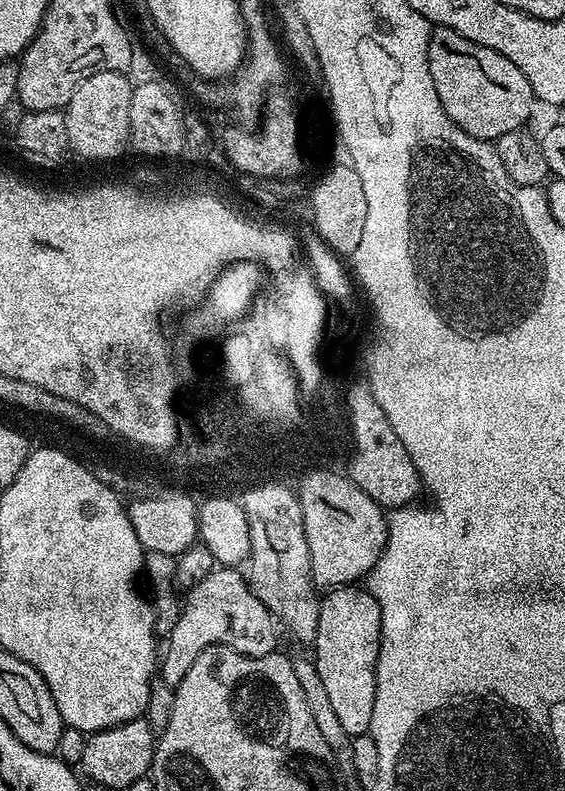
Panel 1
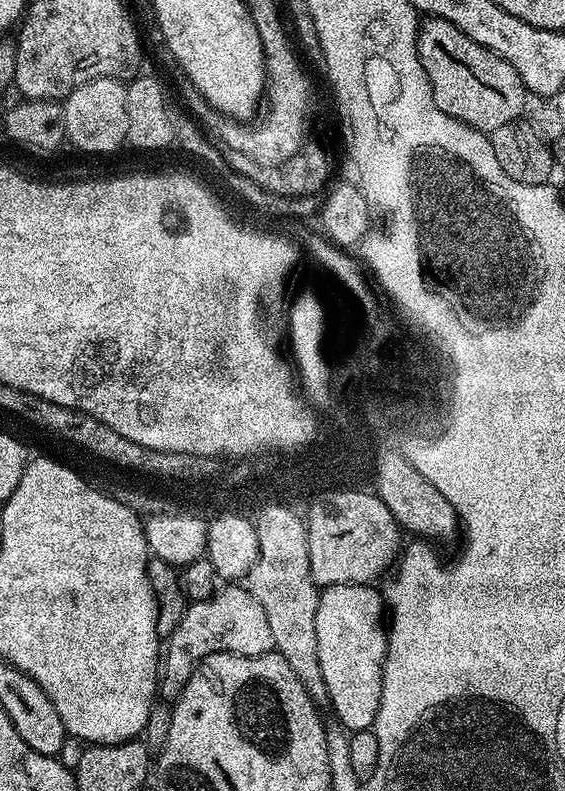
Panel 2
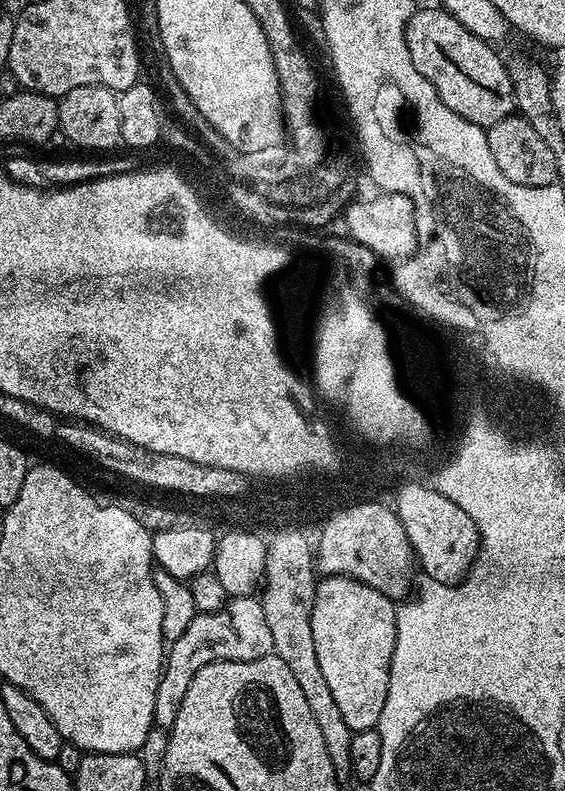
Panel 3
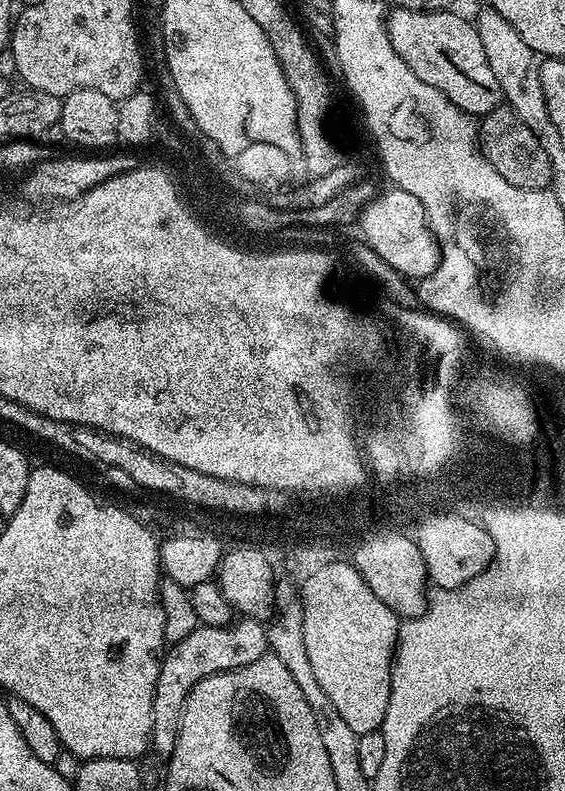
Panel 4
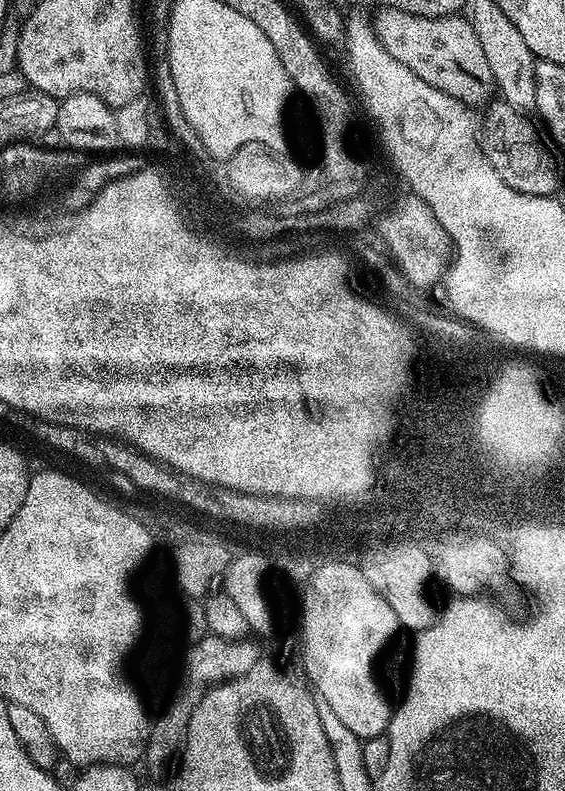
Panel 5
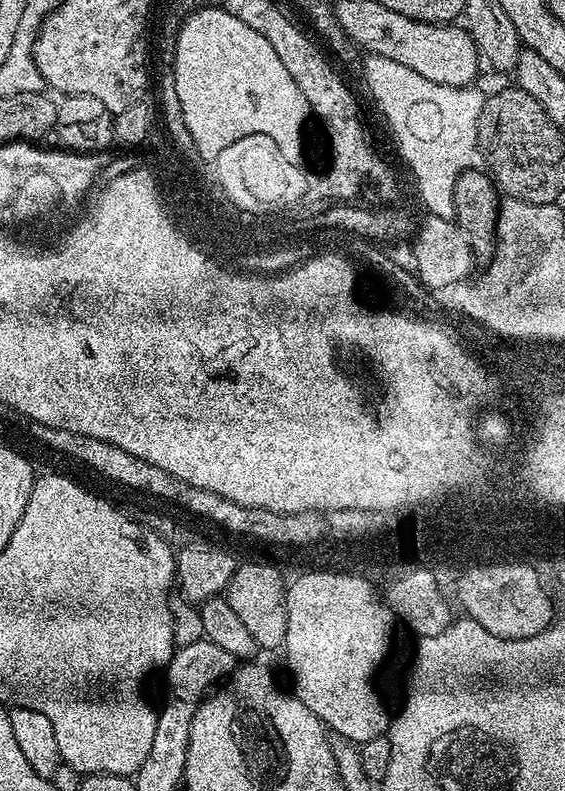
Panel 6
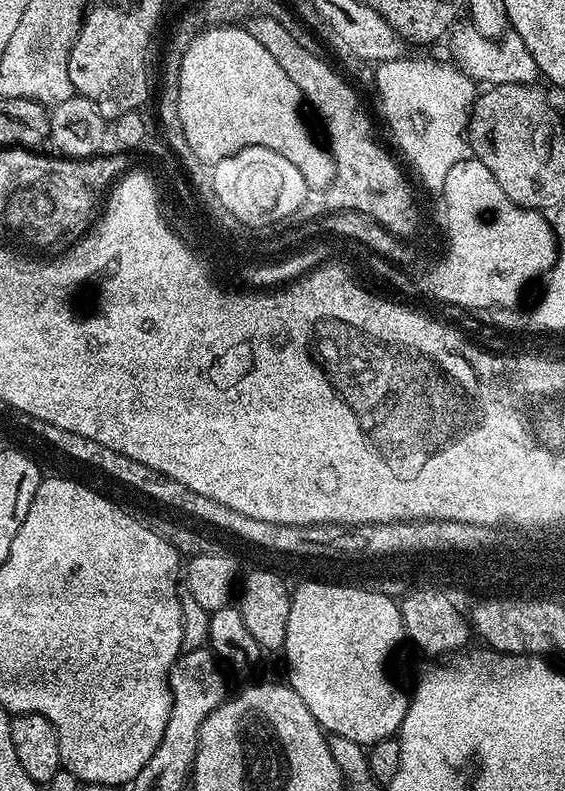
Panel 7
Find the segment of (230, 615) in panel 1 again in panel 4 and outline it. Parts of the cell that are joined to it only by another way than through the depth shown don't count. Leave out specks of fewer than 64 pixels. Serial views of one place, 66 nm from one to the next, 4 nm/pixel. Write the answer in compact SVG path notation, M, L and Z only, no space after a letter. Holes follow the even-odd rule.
M236 618L226 626L197 626L193 632L186 634L186 638L182 638L182 642L171 645L167 649L168 657L160 660L160 673L152 699L151 751L170 754L174 750L188 695L198 682L202 682L202 678L250 666L250 662L258 662L258 658L268 651L267 627L251 618Z

